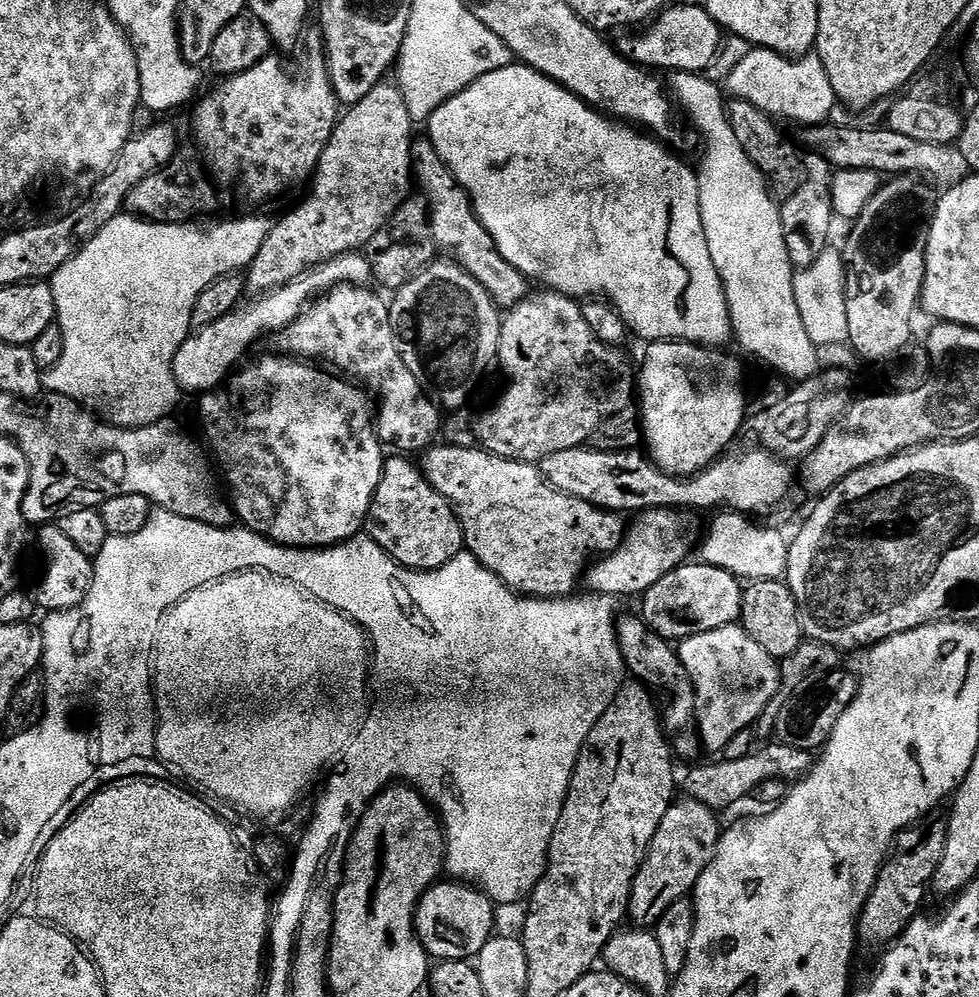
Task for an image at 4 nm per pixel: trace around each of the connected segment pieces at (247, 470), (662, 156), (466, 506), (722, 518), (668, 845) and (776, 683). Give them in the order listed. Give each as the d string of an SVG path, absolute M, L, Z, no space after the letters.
M283 354L275 355L264 356L261 360L254 361L249 368L241 367L227 381L226 387L228 386L228 389L221 394L220 401L216 404L216 412L204 412L201 414L200 420L204 423L204 432L208 435L209 442L212 443L211 455L214 457L222 476L222 471L224 471L224 476L228 479L229 489L227 488L227 491L230 493L230 503L235 519L243 527L267 536L273 544L284 544L290 548L333 548L334 545L341 544L344 540L361 535L372 505L372 499L378 490L378 482L384 473L386 452L383 452L385 449L382 447L380 434L376 431L374 408L373 405L371 408L364 401L366 392L363 387L357 386L315 363L301 362L299 359L289 358Z
M519 62L502 70L488 72L475 80L469 88L451 96L445 104L435 108L426 121L426 127L427 139L432 141L442 162L472 199L476 217L480 219L490 238L494 238L502 258L506 258L506 262L514 265L529 281L541 280L545 289L561 292L563 296L603 297L616 308L627 331L632 334L637 332L644 342L683 342L720 350L725 347L727 340L733 339L732 319L724 293L724 283L714 266L714 258L710 258L710 246L706 242L706 230L702 226L697 173L693 169L691 172L674 153L667 152L664 149L667 147L659 139L641 134L635 127L609 118L561 84Z
M441 443L439 446L433 446L423 453L422 471L425 478L432 484L434 490L438 490L438 494L442 494L456 510L456 516L461 522L464 530L464 547L467 551L473 552L478 558L478 562L482 562L482 566L486 566L506 587L512 589L513 592L521 596L538 596L541 598L567 598L577 591L576 583L581 583L582 577L585 575L586 569L597 558L613 552L613 550L624 540L626 531L626 520L619 512L610 512L606 508L599 508L590 502L582 502L582 498L574 498L565 492L559 492L557 488L548 485L548 480L541 474L539 467L534 464L524 464L520 460L507 460L501 456L491 456L489 452L485 452L483 448L475 446L472 448L456 448L454 445Z
M722 510L713 516L702 544L703 563L718 566L728 573L734 573L737 579L748 582L779 580L787 575L789 541L780 531L758 526L748 521L747 515L731 510Z
M677 799L666 810L666 818L662 818L662 826L658 826L658 834L654 834L632 883L628 916L635 927L651 929L674 902L685 899L716 853L722 835L721 817L702 802L683 799Z
M739 623L730 626L722 626L718 630L706 630L706 634L694 634L690 638L679 641L678 651L682 658L682 666L686 666L686 674L694 682L696 691L696 723L700 733L700 743L716 754L723 753L726 742L734 738L734 734L749 731L759 721L760 716L766 710L770 698L780 688L780 665L777 660L750 634L744 632Z

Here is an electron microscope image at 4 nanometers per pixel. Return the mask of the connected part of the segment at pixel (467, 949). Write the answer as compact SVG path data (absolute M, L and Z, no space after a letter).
M437 882L432 887L427 888L424 897L418 902L416 907L416 937L422 942L422 946L428 952L433 961L441 960L466 960L471 961L479 957L482 946L492 939L496 928L497 905L481 890L467 882L448 882L443 884Z

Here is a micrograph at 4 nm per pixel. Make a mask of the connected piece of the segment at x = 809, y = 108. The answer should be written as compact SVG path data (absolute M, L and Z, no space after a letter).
M753 47L748 55L727 71L727 74L724 88L733 99L748 101L774 118L790 118L796 122L802 122L801 124L806 126L815 126L825 123L829 119L828 114L838 104L834 88L830 85L829 75L826 74L820 57L815 54L804 54L791 58L769 48Z

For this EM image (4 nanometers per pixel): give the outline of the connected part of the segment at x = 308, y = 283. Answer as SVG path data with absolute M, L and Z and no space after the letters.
M356 250L344 252L333 260L327 260L325 264L319 264L310 272L303 272L289 284L281 284L271 292L257 295L249 304L241 303L230 314L210 322L210 326L196 328L188 335L186 342L182 342L178 354L174 354L172 359L172 374L178 382L181 393L208 392L220 382L222 384L241 363L239 360L247 354L248 347L259 336L266 332L275 334L290 326L290 322L298 319L313 300L323 296L334 286L339 284L364 286L371 280L372 271L368 265L368 257Z

